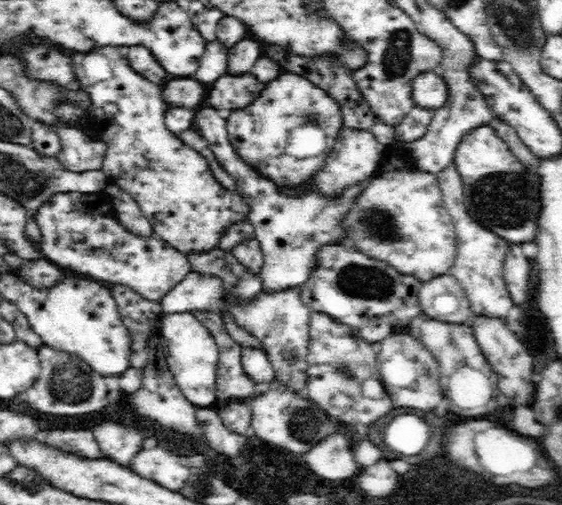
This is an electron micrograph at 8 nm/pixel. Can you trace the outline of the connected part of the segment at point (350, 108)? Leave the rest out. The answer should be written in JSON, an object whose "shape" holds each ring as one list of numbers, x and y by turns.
{"shape":[[270,43,263,49,263,56,269,57,271,60,274,60,281,67,282,73,293,73,293,75,301,75,301,77,305,77,307,81,311,81,315,87,319,87,319,89,323,89,323,91,327,91,327,95,335,101,338,105,338,110,341,111,340,116,343,127,357,127,363,130,368,130,374,123,376,119,376,115,371,113,370,105,367,101,363,101,363,97,361,97,361,93,359,93,359,89,355,87,355,83,351,81,351,77,349,77,349,73,351,73,351,69,343,69,343,67,339,67,339,65,335,65,335,63,327,63,327,61,313,61,313,59,309,59,309,57,299,57,297,55,293,55,289,53,286,49,283,49,280,45]]}

